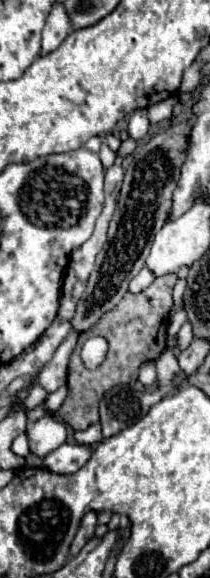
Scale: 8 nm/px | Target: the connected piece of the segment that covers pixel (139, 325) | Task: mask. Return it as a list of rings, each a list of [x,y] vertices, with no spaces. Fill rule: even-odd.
[[[176,274],[158,276],[150,288],[144,292],[124,296],[124,300],[92,328],[92,332],[84,332],[78,338],[78,344],[70,356],[68,364],[68,396],[60,410],[54,414],[56,418],[64,420],[72,428],[84,430],[90,424],[98,422],[98,402],[104,396],[104,392],[118,384],[134,384],[138,380],[138,370],[144,362],[154,362],[164,350],[166,350],[166,320],[168,312],[172,308],[172,288],[176,282]],[[90,336],[104,336],[108,340],[108,356],[96,370],[88,370],[84,364],[80,364],[80,348],[86,338]]]

